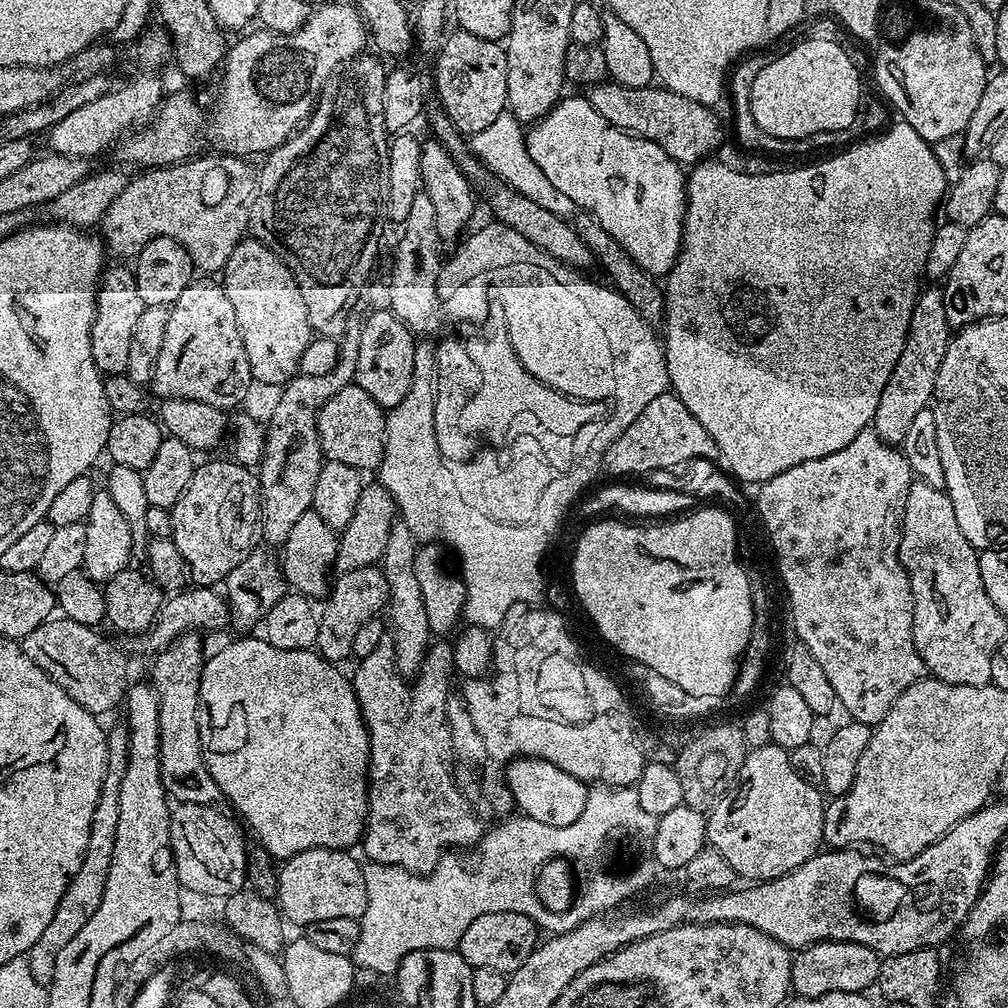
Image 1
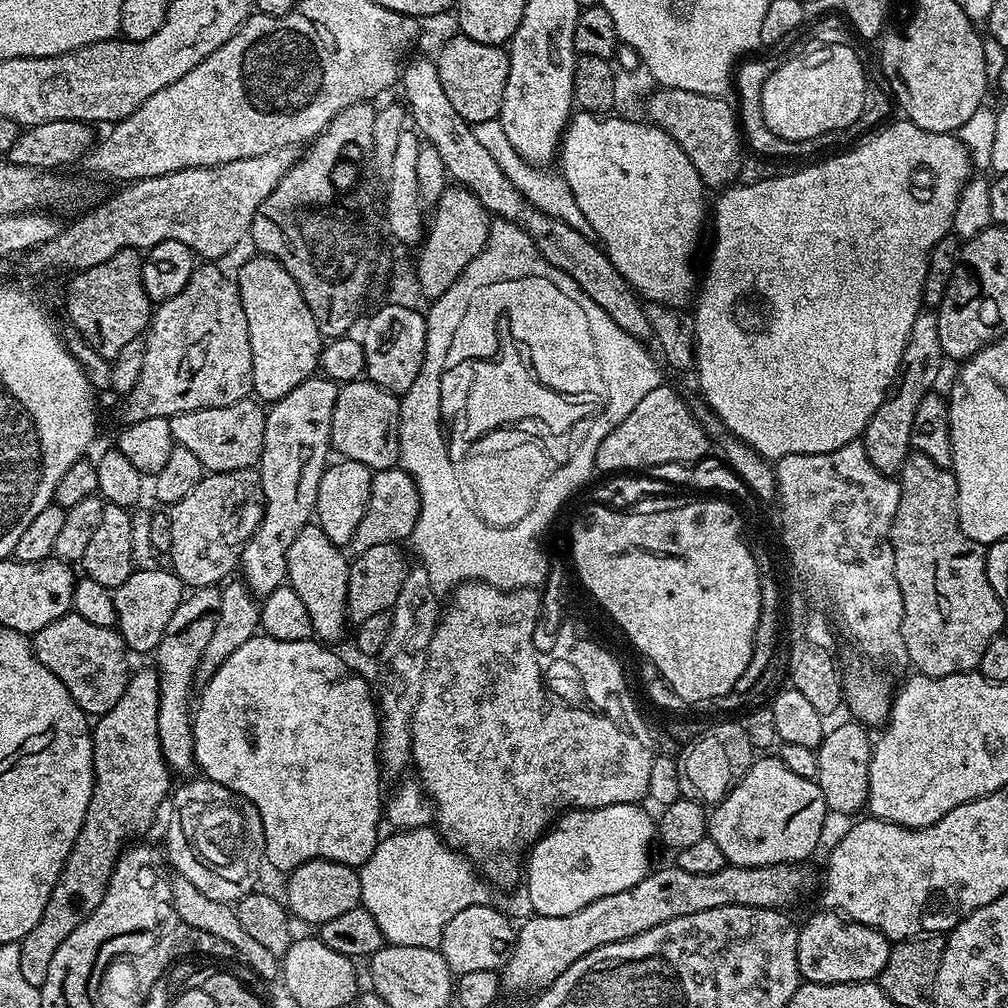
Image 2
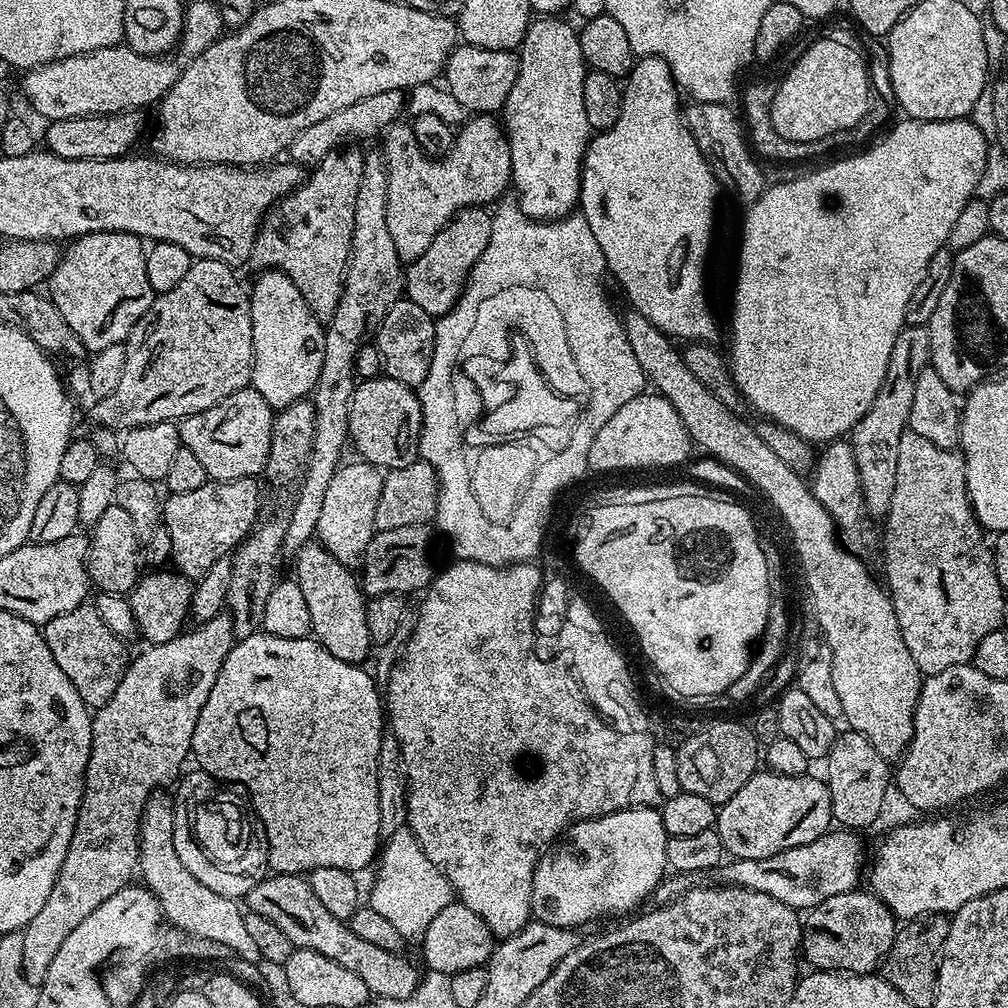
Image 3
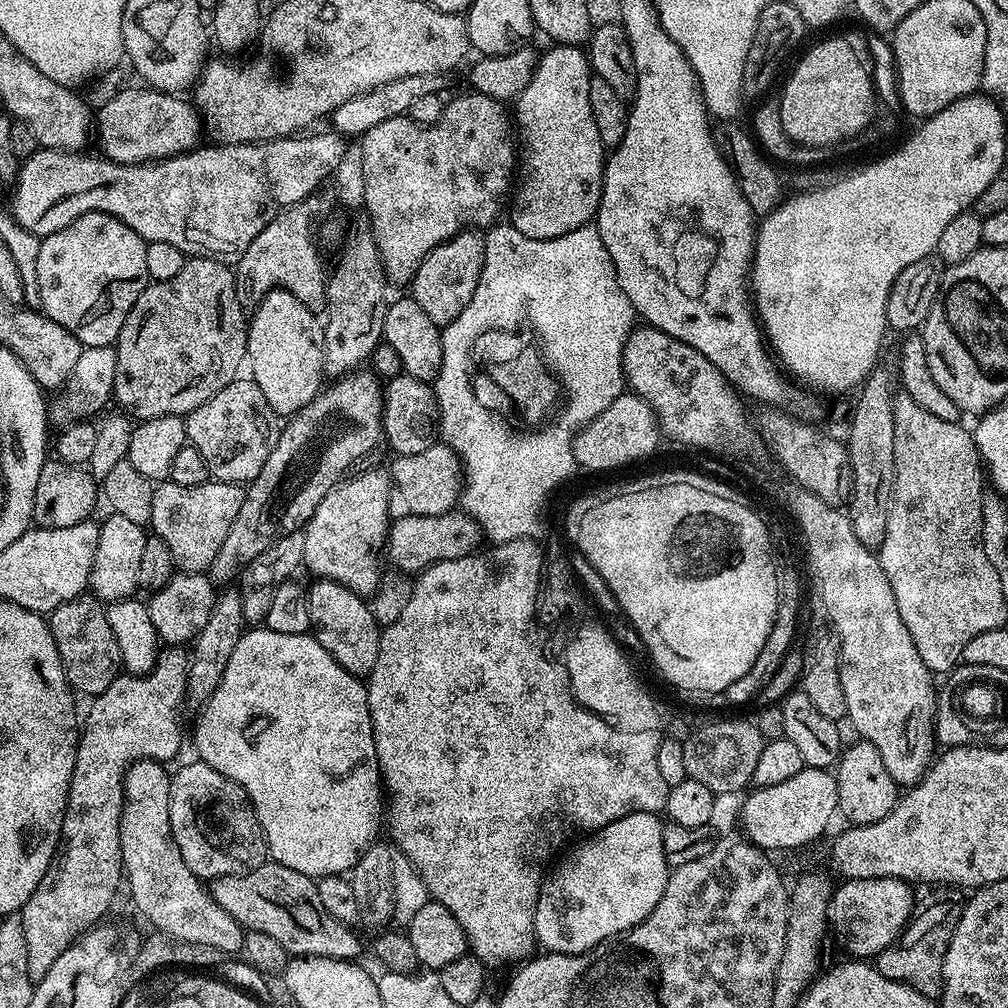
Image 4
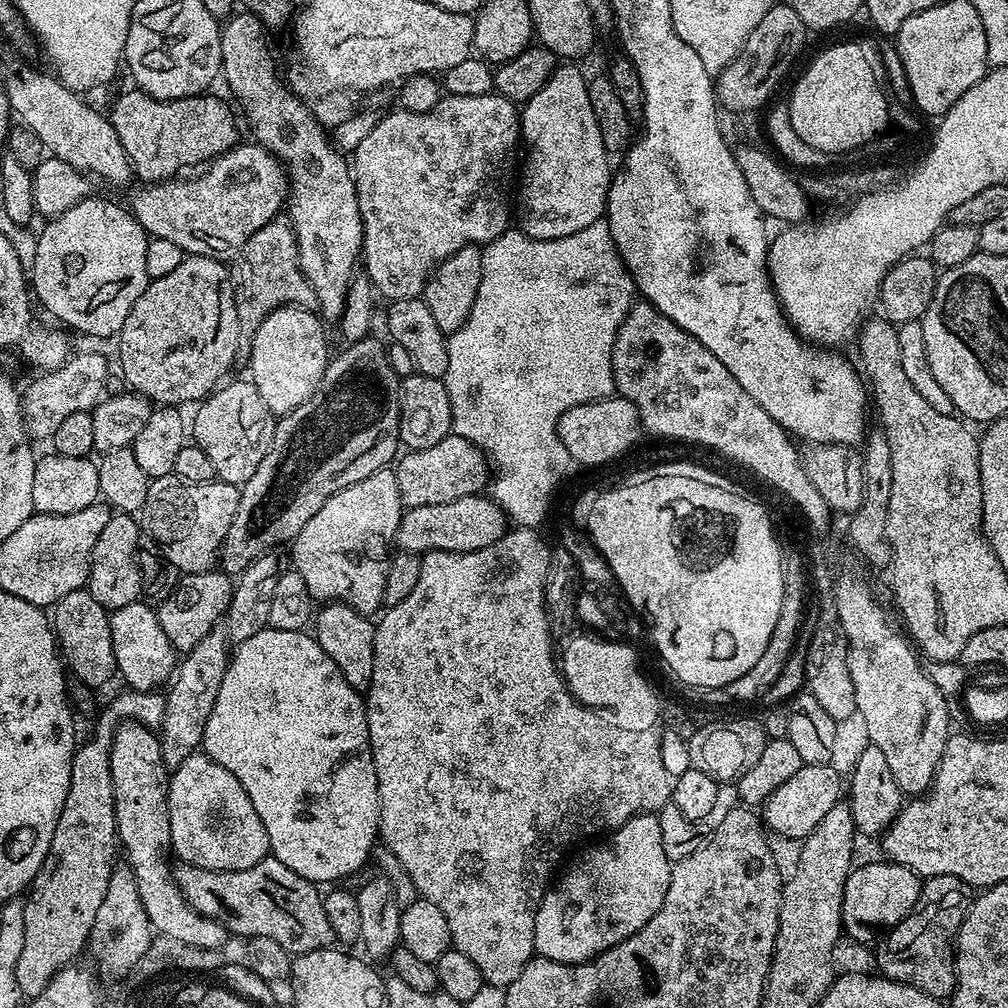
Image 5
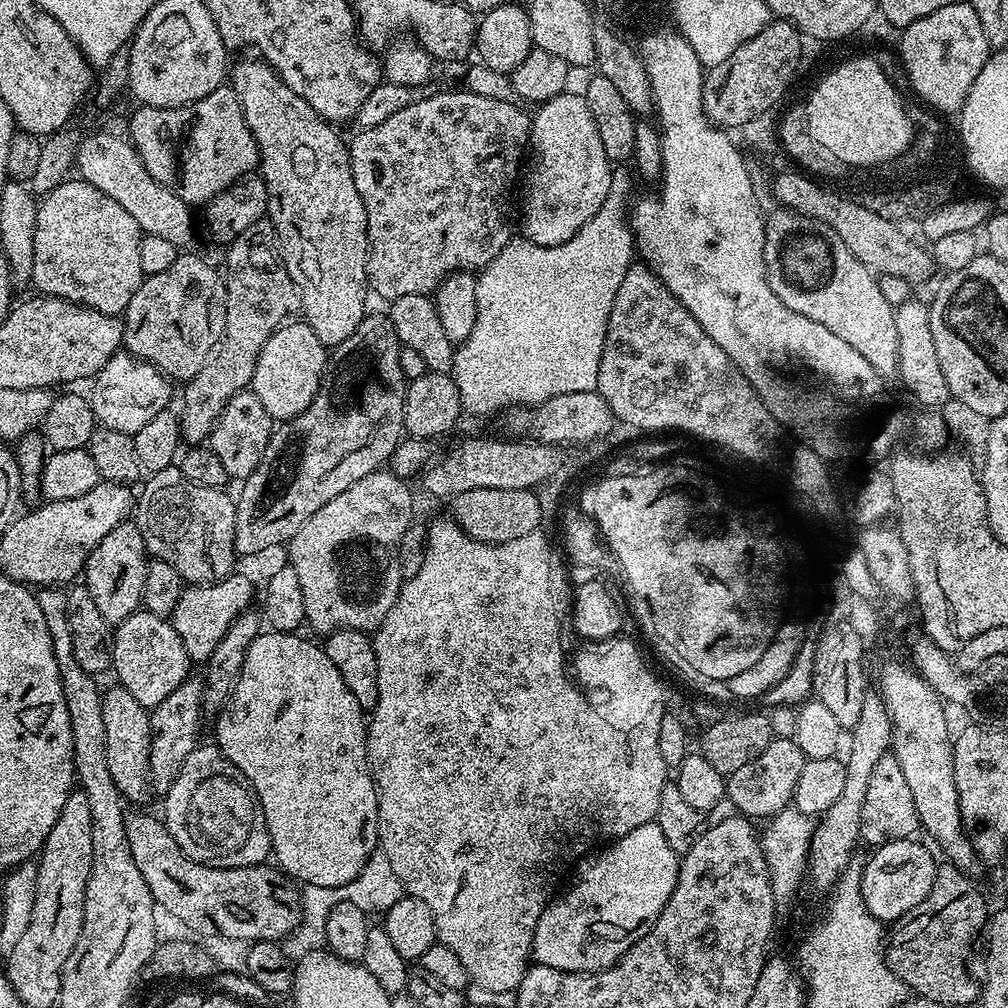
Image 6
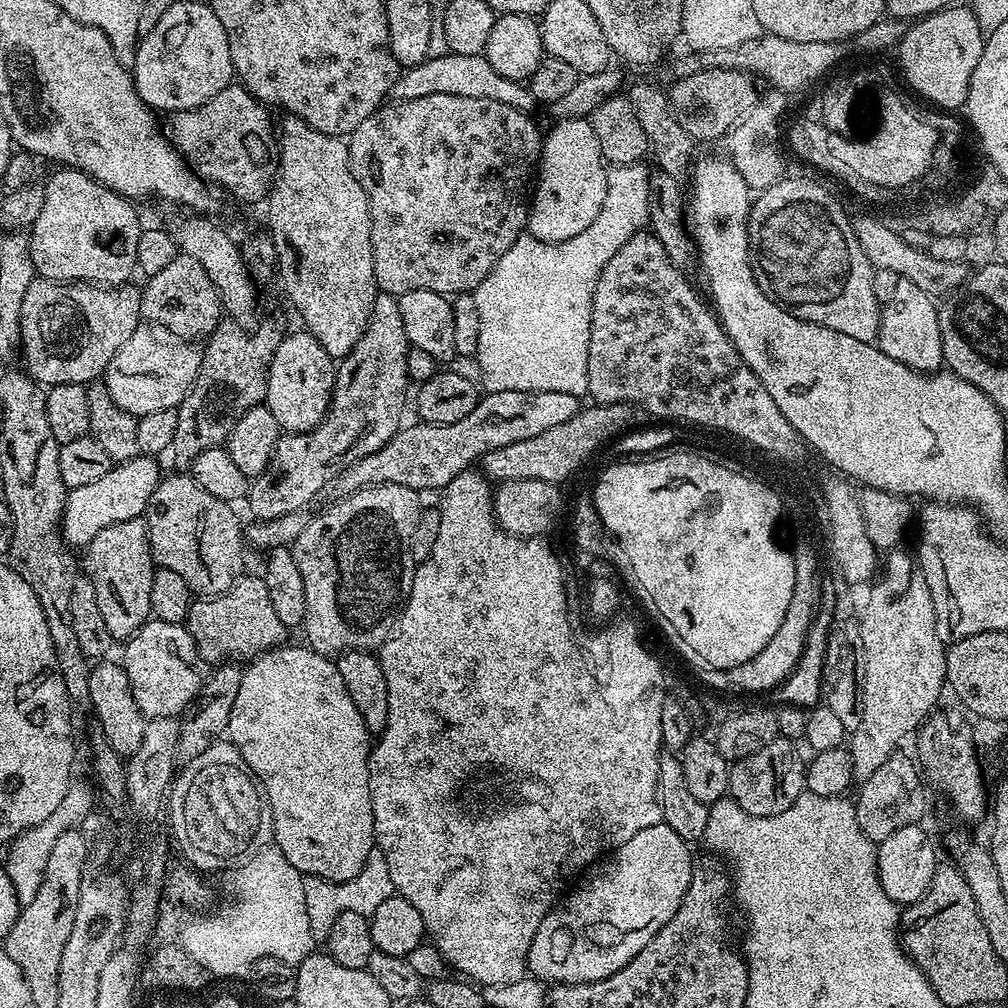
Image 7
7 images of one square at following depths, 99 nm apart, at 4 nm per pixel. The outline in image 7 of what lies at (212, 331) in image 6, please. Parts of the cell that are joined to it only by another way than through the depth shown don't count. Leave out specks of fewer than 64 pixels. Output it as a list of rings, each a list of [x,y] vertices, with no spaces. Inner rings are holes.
[[[177,254],[174,262],[169,262],[158,274],[147,277],[140,293],[140,315],[152,324],[161,324],[169,328],[176,338],[206,338],[222,319],[222,309],[218,290],[214,282],[210,282],[210,274],[206,274],[202,262],[198,258],[190,258]]]

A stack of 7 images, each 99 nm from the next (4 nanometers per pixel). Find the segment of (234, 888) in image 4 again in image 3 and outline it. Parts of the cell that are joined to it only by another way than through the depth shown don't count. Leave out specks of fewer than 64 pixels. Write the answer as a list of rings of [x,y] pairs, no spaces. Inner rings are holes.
[[[269,874],[265,876],[248,892],[246,908],[247,911],[254,914],[262,914],[262,918],[270,918],[270,922],[274,922],[274,926],[278,926],[278,930],[282,930],[282,934],[286,934],[286,938],[290,938],[290,942],[296,948],[314,950],[318,954],[338,962],[338,966],[346,966],[346,970],[350,970],[350,974],[358,974],[358,978],[362,978],[362,982],[366,982],[369,993],[373,997],[406,998],[408,995],[414,994],[421,982],[422,972],[419,972],[407,960],[407,955],[390,950],[381,950],[378,946],[365,942],[363,938],[358,938],[358,934],[354,934],[354,930],[348,927],[345,921],[334,918],[334,914],[330,914],[330,910],[326,910],[326,906],[322,906],[320,899],[315,896],[314,890],[310,890],[307,879],[303,875]]]

